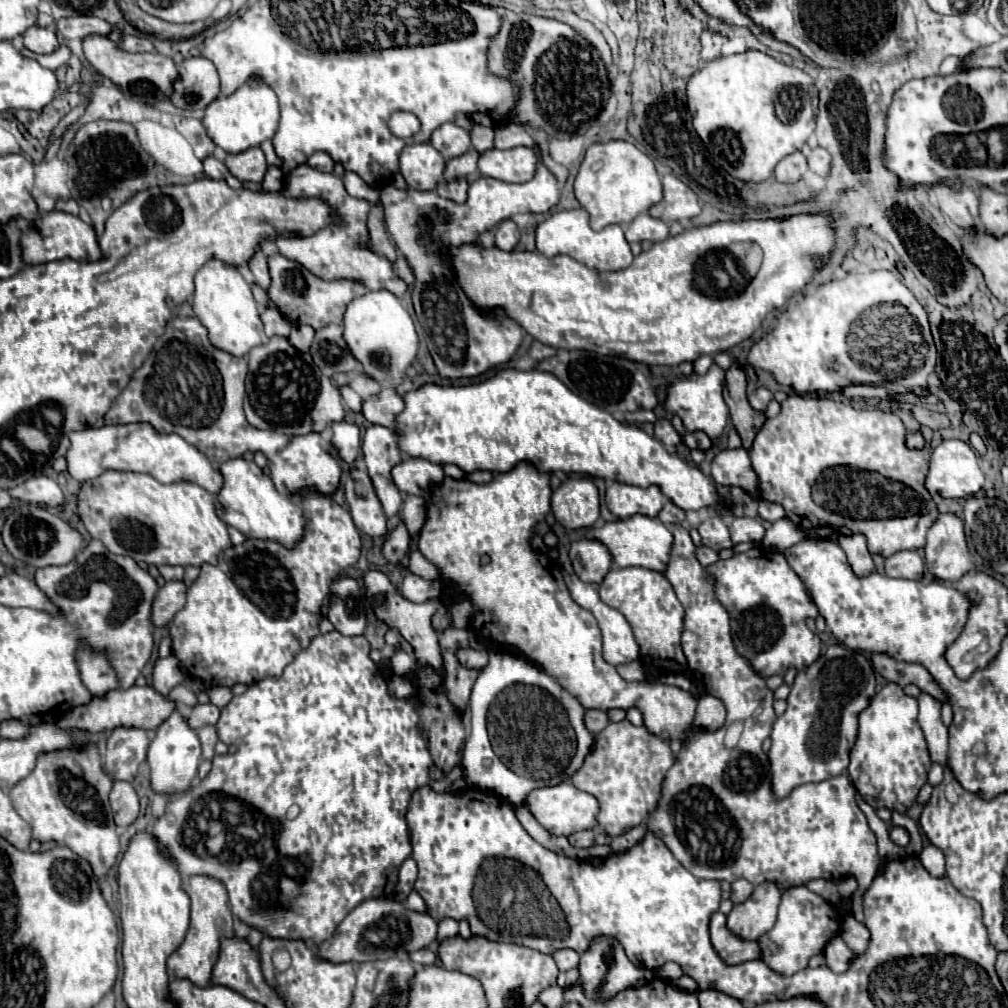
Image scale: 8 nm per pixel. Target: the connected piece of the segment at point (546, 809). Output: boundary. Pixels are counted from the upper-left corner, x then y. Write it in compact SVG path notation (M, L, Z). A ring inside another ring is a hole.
M564 781L560 785L554 785L554 787L544 787L544 789L534 789L524 805L530 809L530 813L536 817L536 821L552 835L556 837L568 837L576 831L582 831L582 829L594 829L598 823L596 823L596 813L598 813L598 801L590 795L590 793L584 793L580 791L578 787L574 787L572 783Z

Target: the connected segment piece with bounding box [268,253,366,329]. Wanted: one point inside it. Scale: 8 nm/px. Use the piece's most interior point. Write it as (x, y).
(303, 298)

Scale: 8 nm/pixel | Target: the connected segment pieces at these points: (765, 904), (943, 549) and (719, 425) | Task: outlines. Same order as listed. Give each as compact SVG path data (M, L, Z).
M774 881L760 883L744 903L734 905L728 915L728 927L742 939L756 941L762 933L772 929L782 893L784 891Z
M952 513L940 515L938 521L928 529L924 553L928 571L942 581L954 583L974 569L974 561L966 545L964 523Z
M716 363L704 375L698 373L682 375L668 385L662 407L678 415L688 431L704 431L710 439L718 439L728 421L728 405L722 399L722 383L724 383L724 369L720 369Z

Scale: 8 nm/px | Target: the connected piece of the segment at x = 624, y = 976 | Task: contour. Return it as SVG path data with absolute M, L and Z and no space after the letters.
M602 935L594 937L588 951L580 955L578 969L580 969L578 983L584 987L584 993L592 999L608 999L626 987L640 987L654 979L654 975L650 971L638 969L630 963L622 945L614 937L602 937Z

